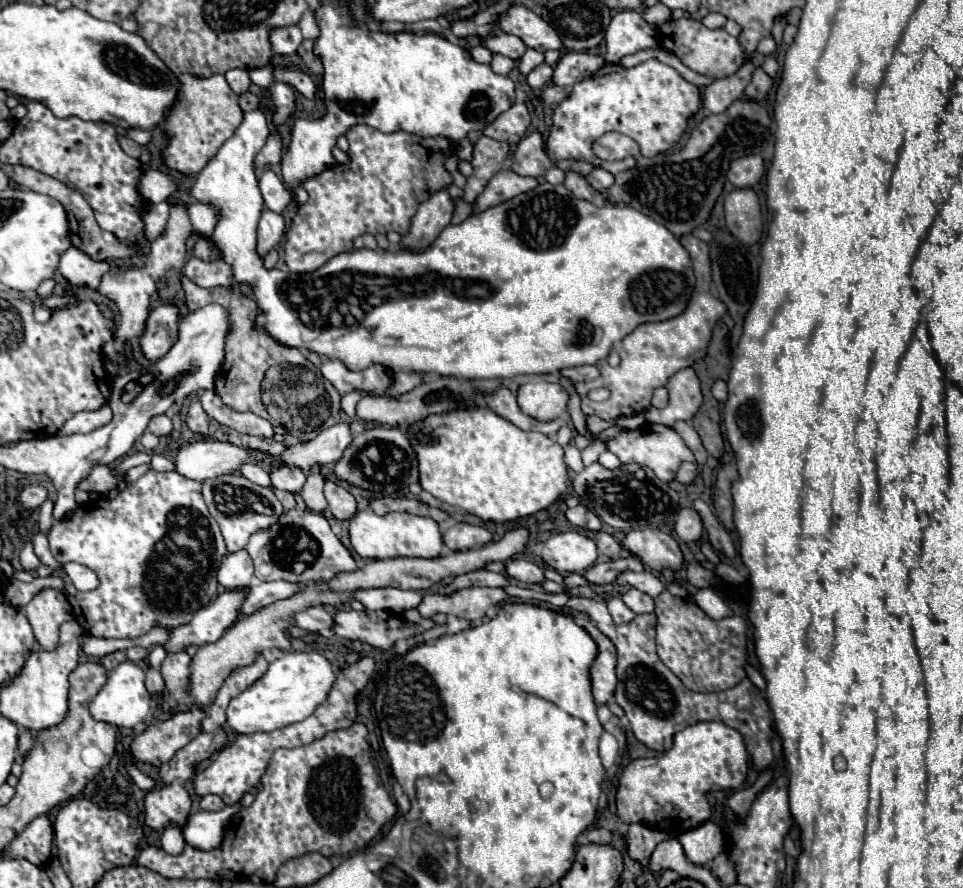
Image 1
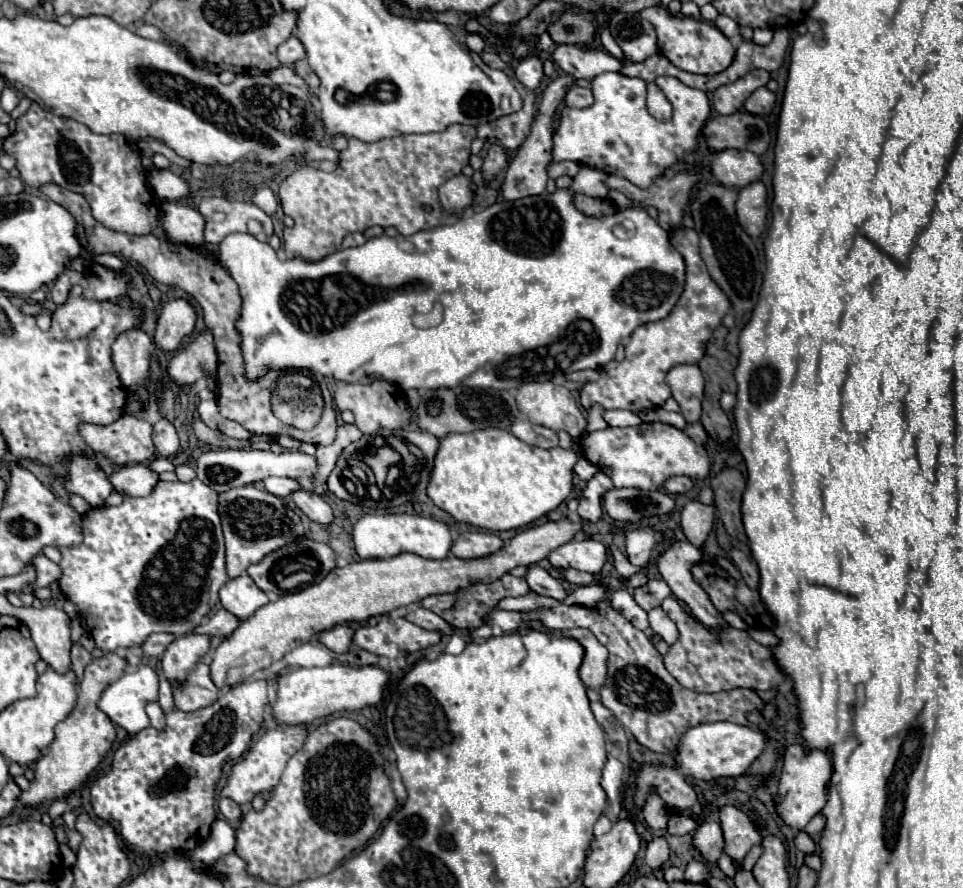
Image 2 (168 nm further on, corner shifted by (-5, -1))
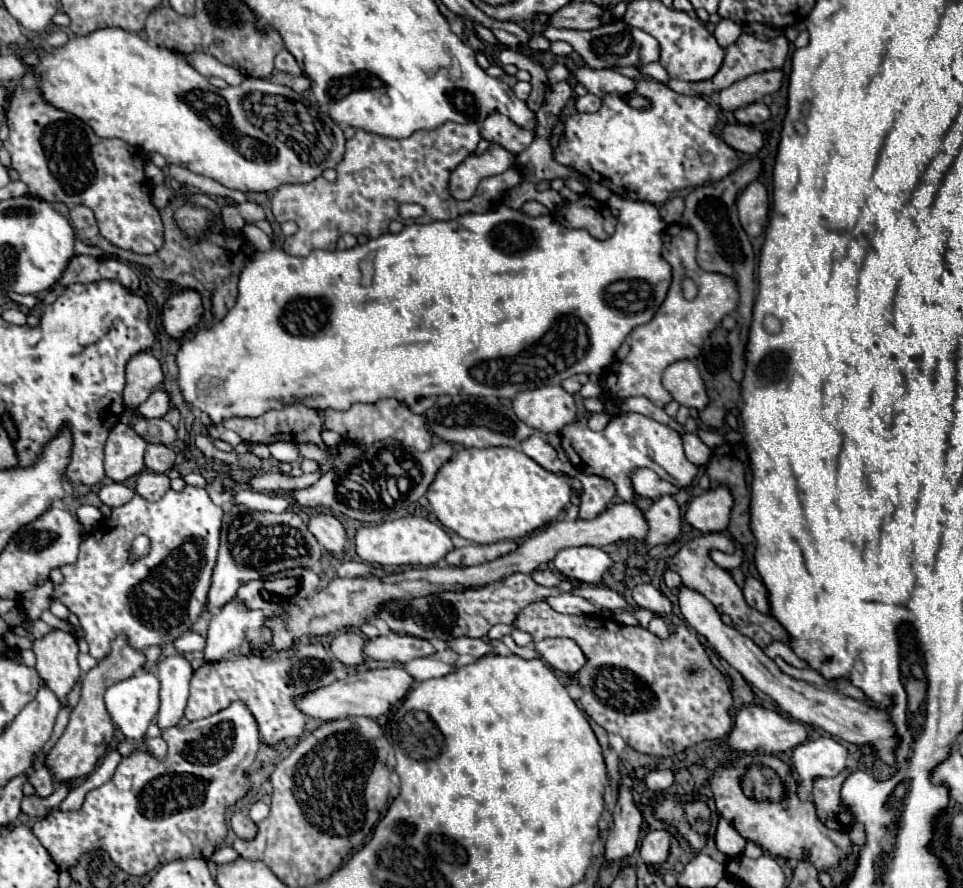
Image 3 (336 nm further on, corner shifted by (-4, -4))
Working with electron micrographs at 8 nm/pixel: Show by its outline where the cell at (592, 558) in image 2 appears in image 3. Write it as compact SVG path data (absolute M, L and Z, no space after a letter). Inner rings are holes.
M579 546L561 550L555 556L553 564L565 576L577 578L585 584L597 584L603 580L603 574L613 566L613 560L601 548Z

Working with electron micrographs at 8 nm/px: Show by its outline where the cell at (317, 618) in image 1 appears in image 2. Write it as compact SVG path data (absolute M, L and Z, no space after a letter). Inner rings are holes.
M342 623L342 625L334 625L332 629L320 631L318 641L322 645L326 645L330 651L346 653L350 643L352 643L352 633L354 633L354 629L348 623Z

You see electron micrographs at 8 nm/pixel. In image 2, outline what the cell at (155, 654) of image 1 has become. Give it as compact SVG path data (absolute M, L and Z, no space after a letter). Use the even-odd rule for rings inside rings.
M160 679L160 697L158 697L158 703L160 707L166 711L172 711L174 709L174 699L172 699L172 687L168 683L168 679Z

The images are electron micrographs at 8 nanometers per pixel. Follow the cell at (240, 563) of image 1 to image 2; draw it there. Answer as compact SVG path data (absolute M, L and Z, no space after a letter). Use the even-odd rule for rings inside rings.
M240 575L226 581L220 589L220 603L224 609L232 611L242 621L248 619L256 609L266 605L268 595L252 581L250 575Z

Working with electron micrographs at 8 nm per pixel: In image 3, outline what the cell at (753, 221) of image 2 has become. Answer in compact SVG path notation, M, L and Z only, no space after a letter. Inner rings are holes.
M751 182L737 200L739 222L749 236L759 236L767 226L769 214L769 198L767 190L761 182Z

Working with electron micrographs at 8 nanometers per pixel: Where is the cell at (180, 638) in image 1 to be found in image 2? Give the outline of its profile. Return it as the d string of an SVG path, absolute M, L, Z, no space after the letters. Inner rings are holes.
M202 633L176 637L162 655L162 675L170 683L184 681L186 675L192 671L192 665L196 665L198 659L210 651L210 643L212 637Z

